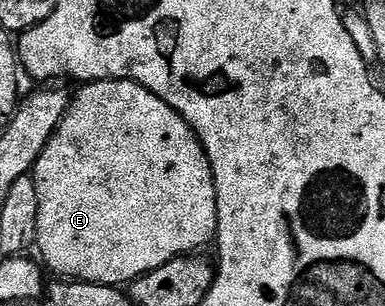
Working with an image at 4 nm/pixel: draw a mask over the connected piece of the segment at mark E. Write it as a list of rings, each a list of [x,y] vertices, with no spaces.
[[[90,82],[82,85],[78,94],[72,95],[69,110],[57,125],[57,131],[51,136],[47,148],[37,157],[31,171],[35,180],[35,192],[39,192],[39,228],[37,229],[36,249],[41,250],[40,261],[57,276],[65,280],[82,282],[98,282],[104,286],[120,287],[132,283],[133,279],[151,273],[155,268],[167,264],[173,258],[200,251],[214,241],[217,232],[217,201],[215,200],[215,184],[211,164],[197,139],[197,133],[185,123],[185,118],[178,110],[173,110],[162,98],[155,96],[145,86],[137,82]]]

